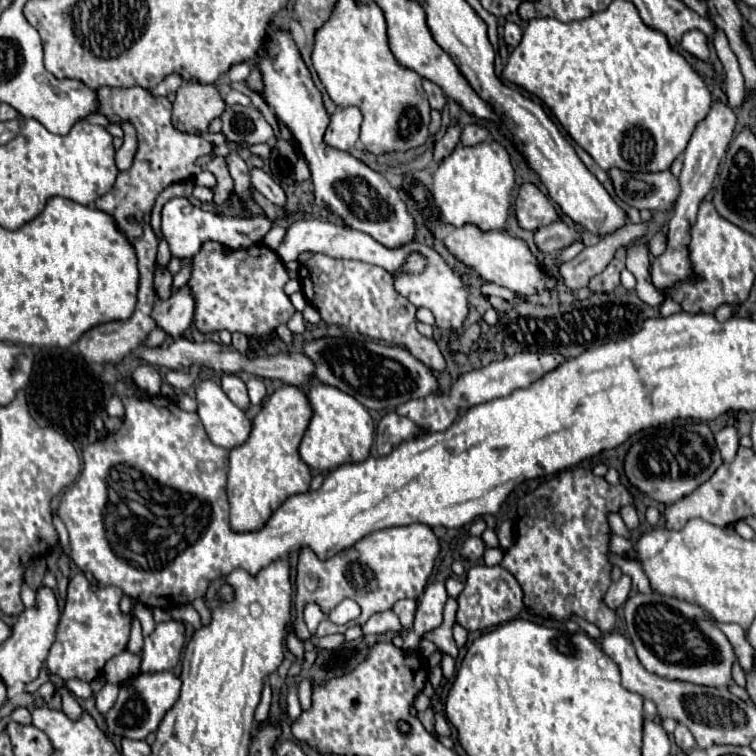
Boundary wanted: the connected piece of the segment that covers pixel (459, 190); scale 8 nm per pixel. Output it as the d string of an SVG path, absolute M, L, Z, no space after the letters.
M458 143L450 157L442 159L434 171L432 195L440 207L442 219L454 227L474 223L480 229L506 229L510 199L514 189L514 169L506 149L492 143L478 143L476 147L466 147Z

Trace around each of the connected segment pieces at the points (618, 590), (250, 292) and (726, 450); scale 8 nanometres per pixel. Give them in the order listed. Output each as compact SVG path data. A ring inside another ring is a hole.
M622 575L618 581L614 581L604 597L604 603L610 607L610 609L618 609L626 603L628 595L630 595L630 589L632 589L632 579L628 575Z
M206 241L192 257L192 275L188 281L196 303L196 329L202 333L220 333L222 329L230 333L238 331L248 339L266 339L274 335L278 325L288 323L288 319L296 313L284 293L288 279L288 271L280 263L280 257L268 247L252 245L232 249L218 241Z
M724 427L716 433L716 443L718 443L718 449L722 453L722 459L726 463L730 463L734 457L736 457L736 451L738 451L738 431L736 427Z

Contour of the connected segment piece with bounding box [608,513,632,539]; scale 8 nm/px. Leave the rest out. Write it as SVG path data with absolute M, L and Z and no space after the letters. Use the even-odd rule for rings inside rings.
M610 513L610 515L608 515L608 521L610 521L610 527L612 527L612 531L614 531L616 535L622 535L622 537L626 537L626 539L632 537L630 531L628 531L628 527L624 525L624 521L620 519L618 513Z

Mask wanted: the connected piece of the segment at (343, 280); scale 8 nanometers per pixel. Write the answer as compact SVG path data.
M314 253L306 263L300 265L300 283L306 301L320 313L328 325L340 325L350 333L386 341L388 345L408 349L418 361L432 371L444 371L446 359L438 349L436 341L426 339L416 329L416 307L404 299L396 287L396 277L378 265L364 261L334 259L324 253Z

